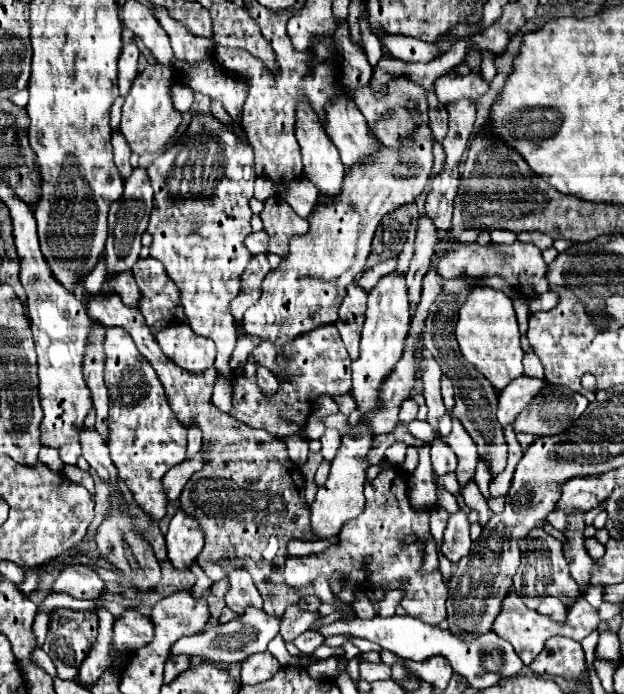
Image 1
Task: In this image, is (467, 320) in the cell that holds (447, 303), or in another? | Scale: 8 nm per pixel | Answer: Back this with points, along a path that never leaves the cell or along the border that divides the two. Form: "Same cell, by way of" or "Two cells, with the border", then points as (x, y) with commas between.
Two cells, with the border (484, 287), (475, 287), (469, 293), (464, 305), (460, 306), (455, 329), (461, 355), (480, 374)

